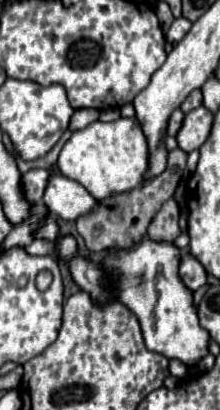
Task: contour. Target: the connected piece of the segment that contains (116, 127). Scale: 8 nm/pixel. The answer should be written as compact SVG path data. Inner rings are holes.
M118 118L114 122L96 120L88 128L72 132L56 166L66 178L80 182L100 200L108 198L108 194L120 194L120 190L132 190L142 184L144 170L148 168L148 144L136 118Z

